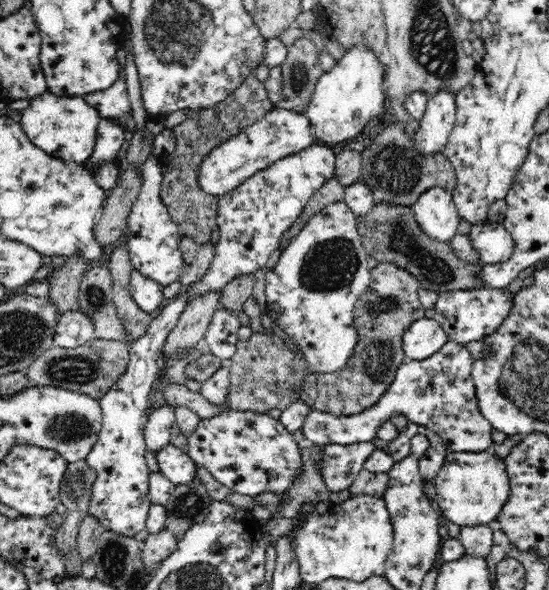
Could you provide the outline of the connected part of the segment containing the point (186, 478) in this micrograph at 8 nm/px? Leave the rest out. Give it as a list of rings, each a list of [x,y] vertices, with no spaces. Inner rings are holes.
[[[168,444],[165,448],[160,448],[160,452],[155,454],[160,472],[174,485],[186,485],[195,480],[195,462],[178,447]]]

